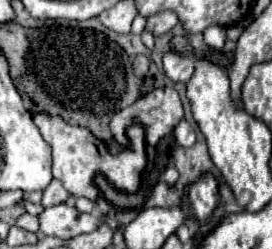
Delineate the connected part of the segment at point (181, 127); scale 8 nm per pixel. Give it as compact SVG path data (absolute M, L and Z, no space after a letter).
M180 121L178 127L174 129L174 135L182 147L192 147L196 143L196 133L188 121Z

